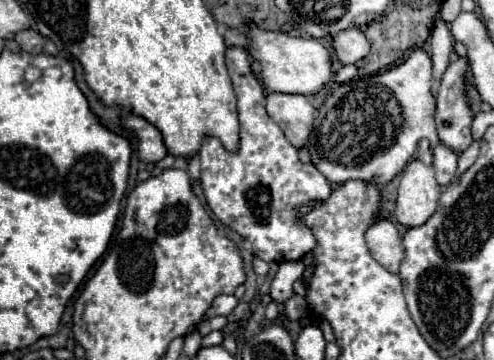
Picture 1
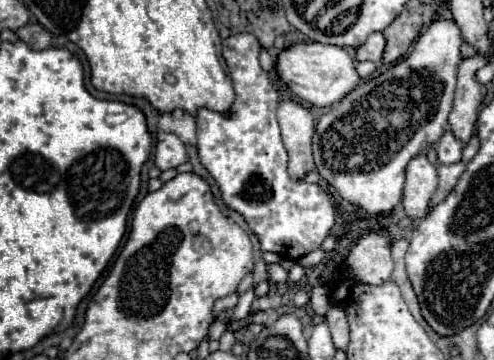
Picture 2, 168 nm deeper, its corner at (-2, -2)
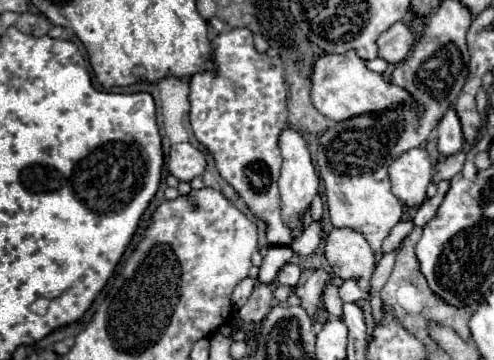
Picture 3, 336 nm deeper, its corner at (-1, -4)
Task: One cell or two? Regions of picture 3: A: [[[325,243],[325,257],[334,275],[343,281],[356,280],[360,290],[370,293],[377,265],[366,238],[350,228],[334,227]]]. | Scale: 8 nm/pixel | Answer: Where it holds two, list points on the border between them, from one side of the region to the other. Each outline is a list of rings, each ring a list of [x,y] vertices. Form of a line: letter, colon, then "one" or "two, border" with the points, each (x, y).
A: one

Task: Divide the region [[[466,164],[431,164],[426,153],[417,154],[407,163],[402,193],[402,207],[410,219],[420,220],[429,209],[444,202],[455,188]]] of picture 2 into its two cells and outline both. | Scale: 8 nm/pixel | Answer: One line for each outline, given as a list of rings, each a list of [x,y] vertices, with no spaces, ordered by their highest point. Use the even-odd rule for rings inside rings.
[[[426,153],[417,154],[407,163],[402,193],[402,207],[410,219],[427,216],[430,200],[437,189],[436,165],[431,164]]]
[[[454,162],[450,165],[438,163],[436,165],[438,184],[437,189],[434,192],[434,197],[430,200],[429,209],[433,209],[437,204],[444,202],[444,198],[450,194],[451,190],[455,188],[457,182],[463,174],[466,168],[466,164],[463,162]]]

